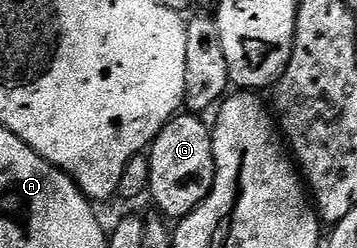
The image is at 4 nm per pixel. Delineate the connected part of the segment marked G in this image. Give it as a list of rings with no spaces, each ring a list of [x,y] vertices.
[[[177,115],[166,122],[160,134],[152,140],[147,154],[150,163],[148,193],[165,218],[179,219],[190,215],[212,190],[216,178],[212,129],[200,121],[203,120],[196,115]]]

